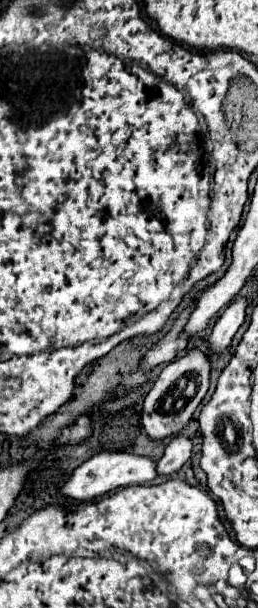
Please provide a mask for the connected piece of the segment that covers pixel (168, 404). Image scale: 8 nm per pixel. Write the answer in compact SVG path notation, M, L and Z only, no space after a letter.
M192 350L182 358L176 358L164 366L152 390L144 398L142 408L142 426L150 440L166 440L182 434L186 424L190 422L194 410L202 402L210 384L210 362L204 352Z

